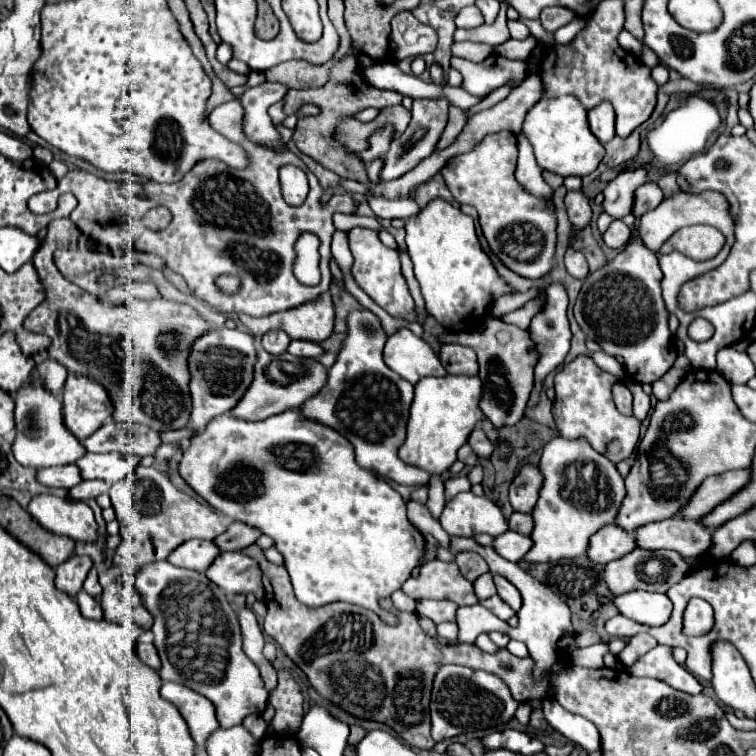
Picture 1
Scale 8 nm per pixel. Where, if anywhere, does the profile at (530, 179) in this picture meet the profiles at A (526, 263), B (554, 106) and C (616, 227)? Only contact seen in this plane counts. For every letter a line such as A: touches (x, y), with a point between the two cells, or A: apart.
A: touches (518, 181)
B: touches (532, 150)
C: apart

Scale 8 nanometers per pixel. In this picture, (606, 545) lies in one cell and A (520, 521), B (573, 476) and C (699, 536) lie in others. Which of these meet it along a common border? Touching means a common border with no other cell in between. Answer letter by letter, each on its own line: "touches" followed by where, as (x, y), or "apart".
A: apart
B: touches (594, 533)
C: touches (634, 540)

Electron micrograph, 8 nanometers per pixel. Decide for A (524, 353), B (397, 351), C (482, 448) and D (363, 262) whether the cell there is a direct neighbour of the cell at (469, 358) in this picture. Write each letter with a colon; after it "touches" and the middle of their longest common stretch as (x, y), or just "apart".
A: touches (471, 349)
B: touches (442, 364)
C: apart
D: apart

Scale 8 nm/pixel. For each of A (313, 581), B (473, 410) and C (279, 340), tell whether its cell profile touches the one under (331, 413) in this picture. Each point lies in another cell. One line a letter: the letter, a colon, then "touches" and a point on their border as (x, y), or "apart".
A: touches (348, 440)
B: touches (404, 439)
C: apart

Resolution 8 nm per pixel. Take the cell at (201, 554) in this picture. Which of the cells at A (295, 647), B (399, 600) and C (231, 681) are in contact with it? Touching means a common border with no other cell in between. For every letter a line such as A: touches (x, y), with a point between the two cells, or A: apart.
A: apart
B: apart
C: touches (185, 568)

